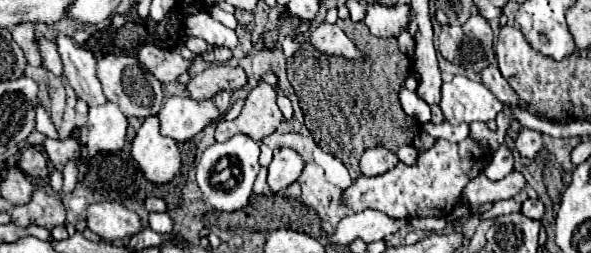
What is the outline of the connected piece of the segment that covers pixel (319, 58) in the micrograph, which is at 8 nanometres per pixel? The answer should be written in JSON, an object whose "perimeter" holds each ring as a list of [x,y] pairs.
{"perimeter":[[[340,19],[338,25],[346,29],[346,35],[356,47],[368,55],[368,61],[350,63],[342,57],[328,57],[310,43],[302,43],[288,61],[288,81],[300,99],[310,135],[336,159],[342,159],[342,163],[356,163],[366,149],[378,145],[392,153],[402,145],[412,145],[414,137],[420,133],[420,123],[402,111],[398,99],[398,91],[412,69],[410,58],[400,53],[394,37],[376,37],[364,23]]]}

